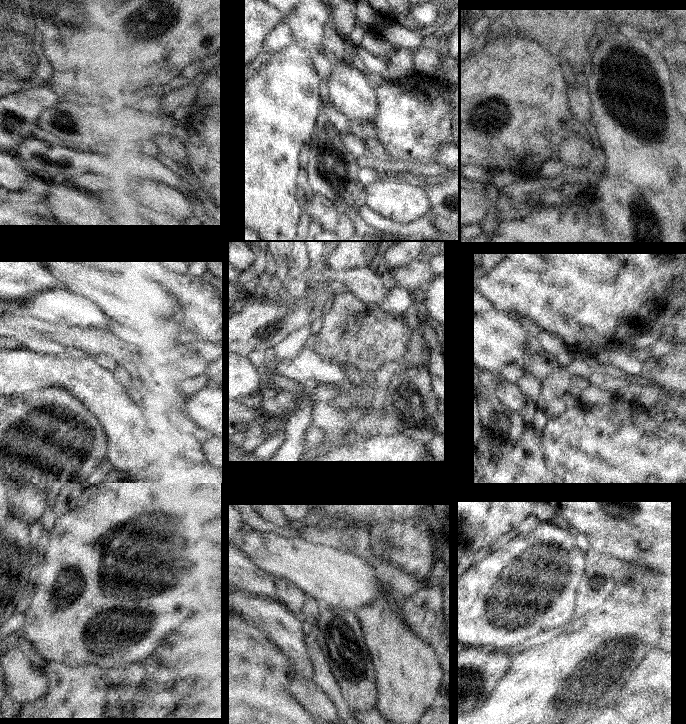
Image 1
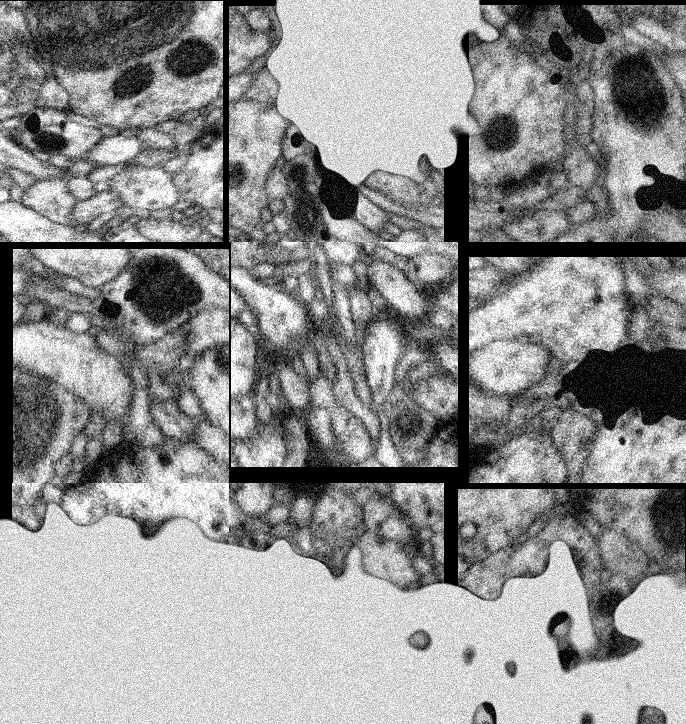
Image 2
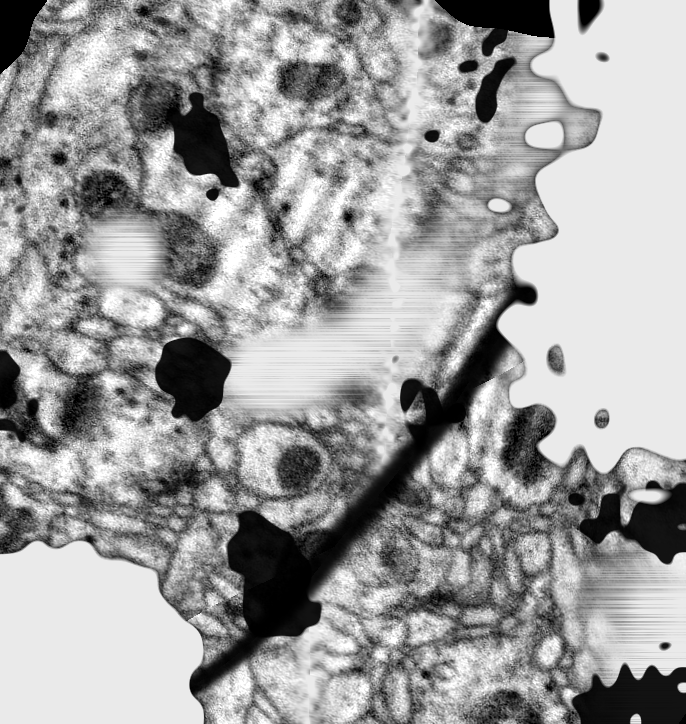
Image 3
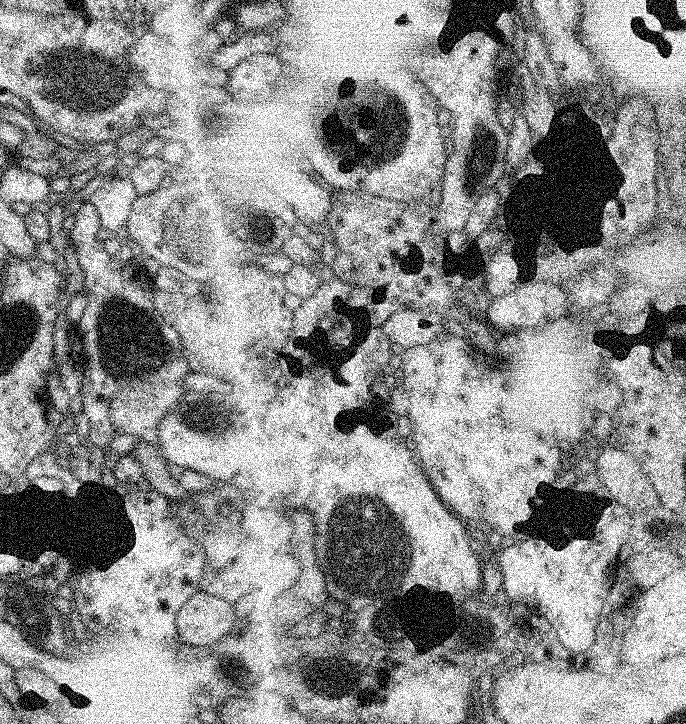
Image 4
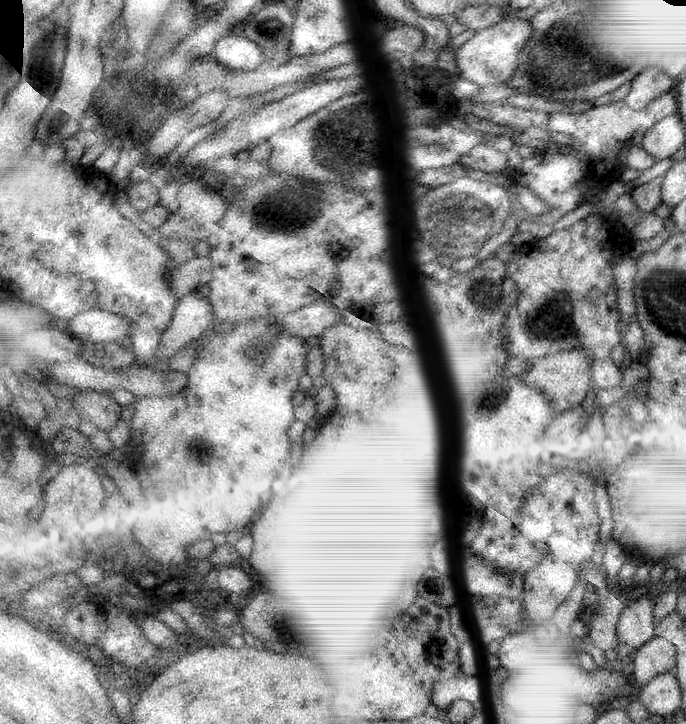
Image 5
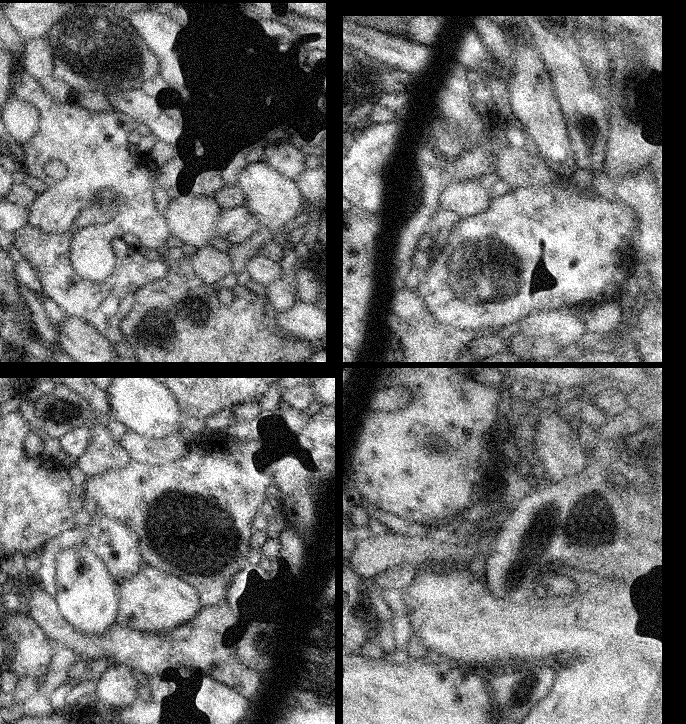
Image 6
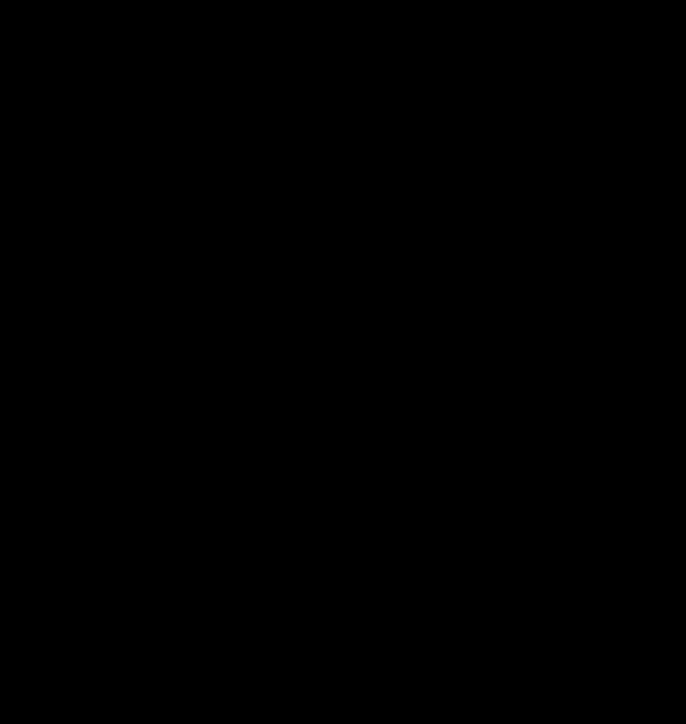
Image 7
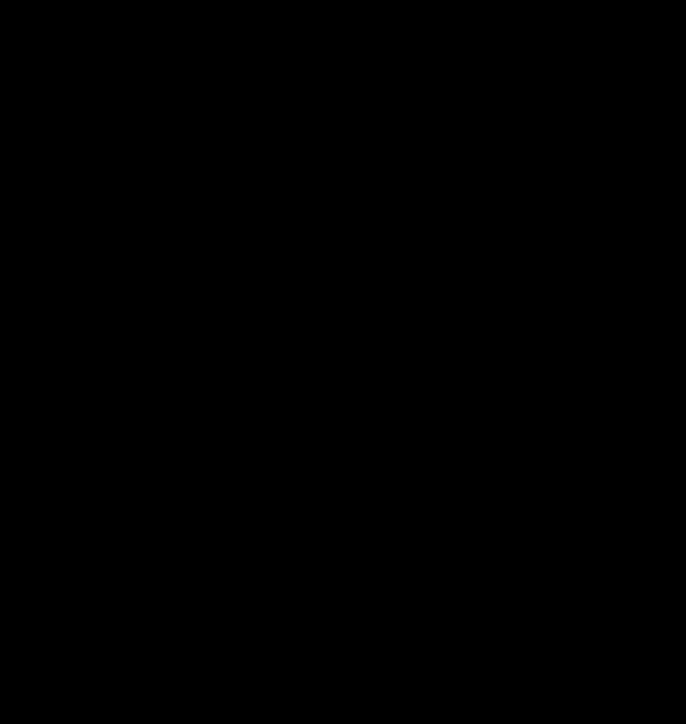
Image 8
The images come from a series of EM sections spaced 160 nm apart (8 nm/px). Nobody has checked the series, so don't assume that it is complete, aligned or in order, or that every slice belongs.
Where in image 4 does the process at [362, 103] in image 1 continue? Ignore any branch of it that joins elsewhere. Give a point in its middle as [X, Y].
[251, 80]

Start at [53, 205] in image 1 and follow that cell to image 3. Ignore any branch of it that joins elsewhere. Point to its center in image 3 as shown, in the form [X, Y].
[274, 673]

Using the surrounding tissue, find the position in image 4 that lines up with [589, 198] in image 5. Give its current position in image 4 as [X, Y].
[75, 220]

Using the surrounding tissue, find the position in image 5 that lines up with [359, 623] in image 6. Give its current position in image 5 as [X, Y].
[278, 613]

